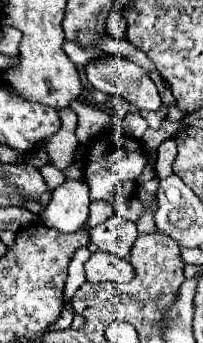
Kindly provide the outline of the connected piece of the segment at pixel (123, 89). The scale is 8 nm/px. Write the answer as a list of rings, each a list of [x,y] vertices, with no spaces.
[[[106,57],[104,61],[96,61],[96,65],[86,67],[86,77],[96,89],[120,95],[138,109],[158,111],[162,105],[154,81],[128,59]]]

